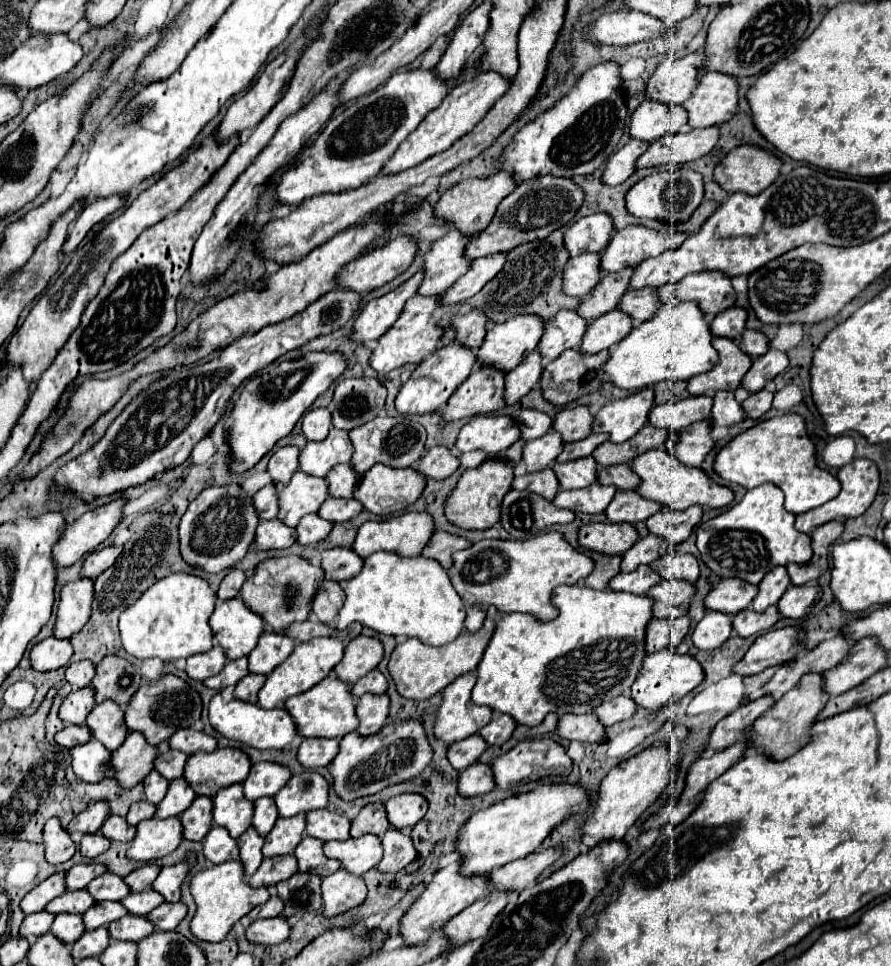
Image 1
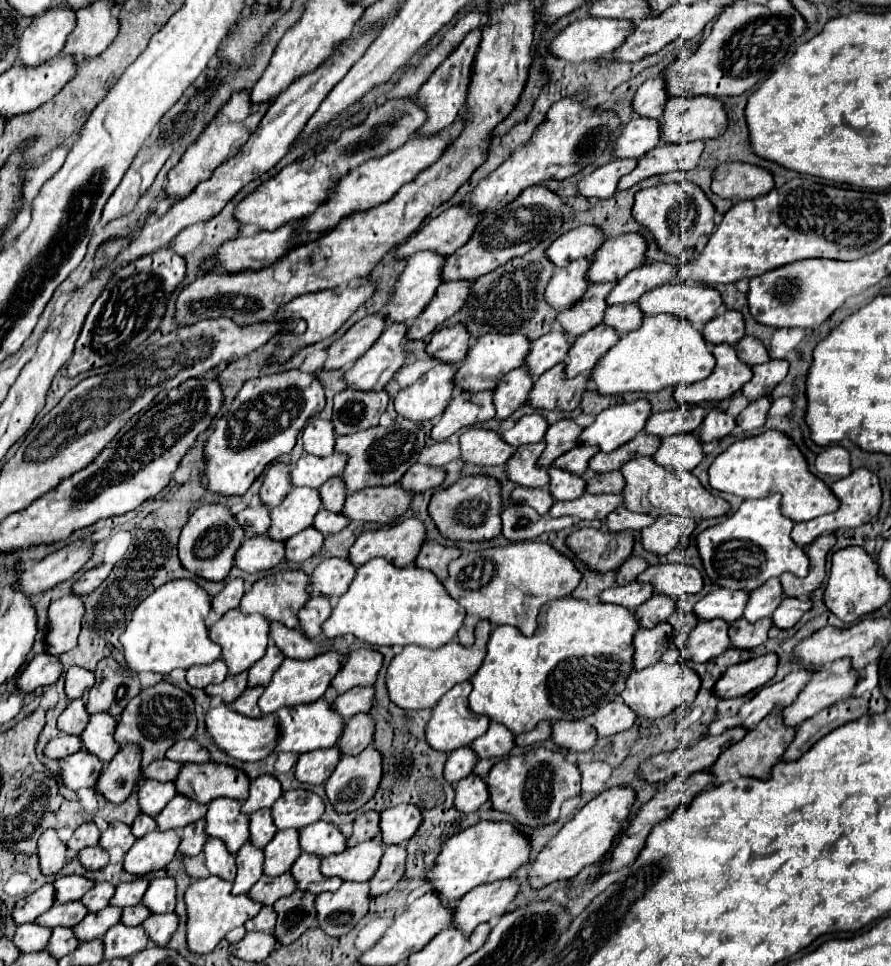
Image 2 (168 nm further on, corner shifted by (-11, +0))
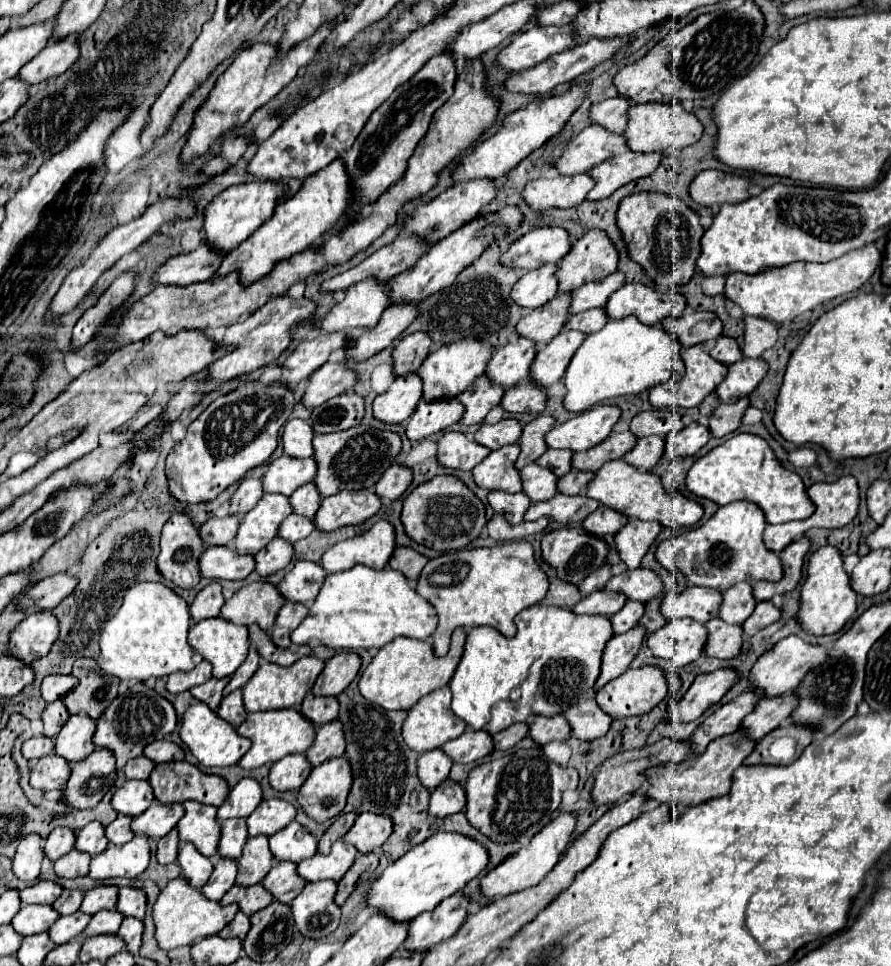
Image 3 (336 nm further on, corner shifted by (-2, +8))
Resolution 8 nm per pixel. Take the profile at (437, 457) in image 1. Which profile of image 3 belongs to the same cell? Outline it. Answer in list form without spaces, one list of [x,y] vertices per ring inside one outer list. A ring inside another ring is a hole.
[[[391,465],[389,471],[385,471],[379,483],[375,485],[375,493],[379,493],[379,497],[389,497],[391,501],[395,501],[407,491],[411,481],[413,481],[413,469],[405,465]]]

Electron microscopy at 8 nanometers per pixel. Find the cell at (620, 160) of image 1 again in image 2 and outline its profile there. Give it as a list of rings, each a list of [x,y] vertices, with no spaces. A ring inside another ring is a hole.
[[[636,159],[610,161],[602,167],[598,167],[596,171],[592,171],[590,175],[582,177],[576,183],[578,193],[586,199],[608,199],[616,193],[616,185],[618,185],[620,177],[626,175],[628,171],[632,171],[634,167],[636,167]]]

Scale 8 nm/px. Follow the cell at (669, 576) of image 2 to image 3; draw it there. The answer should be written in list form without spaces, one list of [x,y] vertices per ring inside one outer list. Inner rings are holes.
[[[637,567],[637,569],[629,569],[629,571],[621,573],[621,575],[615,575],[607,583],[605,589],[623,591],[627,595],[627,599],[647,603],[647,601],[659,597],[665,591],[665,581],[653,569]]]

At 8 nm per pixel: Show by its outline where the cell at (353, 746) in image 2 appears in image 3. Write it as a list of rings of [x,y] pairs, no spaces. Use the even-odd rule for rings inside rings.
[[[335,719],[333,723],[325,723],[323,727],[317,727],[317,737],[313,745],[307,749],[307,759],[311,765],[319,765],[325,759],[341,757],[345,753],[345,731],[343,723]]]

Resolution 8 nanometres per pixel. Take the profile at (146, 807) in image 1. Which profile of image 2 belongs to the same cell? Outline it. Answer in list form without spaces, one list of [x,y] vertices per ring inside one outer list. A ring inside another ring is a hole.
[[[138,815],[138,817],[134,819],[134,825],[132,825],[134,837],[144,837],[146,833],[150,833],[150,831],[154,831],[154,829],[156,829],[156,823],[154,823],[154,819],[150,819],[148,815]]]

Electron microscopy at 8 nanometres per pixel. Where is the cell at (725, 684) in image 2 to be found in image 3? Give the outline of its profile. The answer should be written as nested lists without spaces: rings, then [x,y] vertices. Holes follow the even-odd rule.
[[[717,669],[713,673],[701,673],[689,691],[669,707],[669,719],[695,721],[707,707],[721,701],[721,697],[739,681],[737,669]]]

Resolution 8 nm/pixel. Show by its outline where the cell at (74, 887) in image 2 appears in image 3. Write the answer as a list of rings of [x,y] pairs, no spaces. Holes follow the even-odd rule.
[[[35,881],[31,887],[21,891],[21,899],[23,899],[23,903],[51,905],[61,895],[61,891],[63,891],[63,887],[55,881]]]

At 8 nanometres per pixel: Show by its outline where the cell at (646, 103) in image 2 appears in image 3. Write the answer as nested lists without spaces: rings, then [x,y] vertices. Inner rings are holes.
[[[611,97],[591,107],[591,123],[599,123],[609,131],[623,133],[627,127],[627,111],[633,103],[627,97]]]

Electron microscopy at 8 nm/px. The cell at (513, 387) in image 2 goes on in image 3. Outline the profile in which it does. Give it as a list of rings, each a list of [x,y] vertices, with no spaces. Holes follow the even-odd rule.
[[[481,375],[479,379],[475,379],[475,383],[463,391],[461,395],[457,395],[461,399],[461,403],[465,405],[465,415],[461,419],[461,423],[465,425],[473,425],[473,423],[483,423],[485,415],[501,403],[505,393],[505,387],[493,383],[487,375]]]

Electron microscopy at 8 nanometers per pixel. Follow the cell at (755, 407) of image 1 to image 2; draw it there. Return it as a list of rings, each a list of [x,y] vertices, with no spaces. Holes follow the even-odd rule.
[[[762,397],[762,399],[752,401],[752,403],[736,417],[736,425],[738,425],[742,431],[760,429],[760,427],[764,425],[764,421],[766,421],[768,407],[770,407],[770,399],[768,399],[768,397]]]

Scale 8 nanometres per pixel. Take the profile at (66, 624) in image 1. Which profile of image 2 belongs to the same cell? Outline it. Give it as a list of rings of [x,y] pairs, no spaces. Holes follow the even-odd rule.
[[[68,593],[66,597],[54,601],[48,609],[48,633],[46,633],[46,653],[62,655],[76,647],[80,623],[84,617],[82,597]]]

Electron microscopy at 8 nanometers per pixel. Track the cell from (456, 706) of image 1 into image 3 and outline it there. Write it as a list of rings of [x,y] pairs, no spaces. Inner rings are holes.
[[[445,685],[441,689],[431,691],[423,699],[419,699],[419,703],[415,707],[409,709],[409,715],[407,715],[405,725],[403,725],[403,739],[411,749],[425,753],[425,751],[431,751],[431,749],[439,749],[447,741],[459,737],[465,731],[465,727],[467,727],[465,721],[455,717],[453,711],[451,711],[451,689]]]

